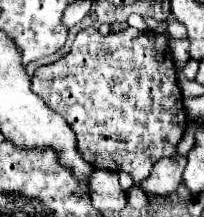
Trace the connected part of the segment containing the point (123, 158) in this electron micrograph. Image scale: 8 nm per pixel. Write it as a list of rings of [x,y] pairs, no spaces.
[[[94,27],[82,29],[76,35],[68,55],[52,65],[36,69],[31,89],[44,99],[50,109],[64,109],[64,119],[76,131],[80,139],[80,151],[92,161],[94,169],[114,173],[126,171],[134,185],[150,175],[150,169],[158,159],[172,157],[176,153],[176,145],[186,131],[186,113],[172,67],[168,37],[160,31],[138,31],[128,27],[118,33],[102,35]]]

